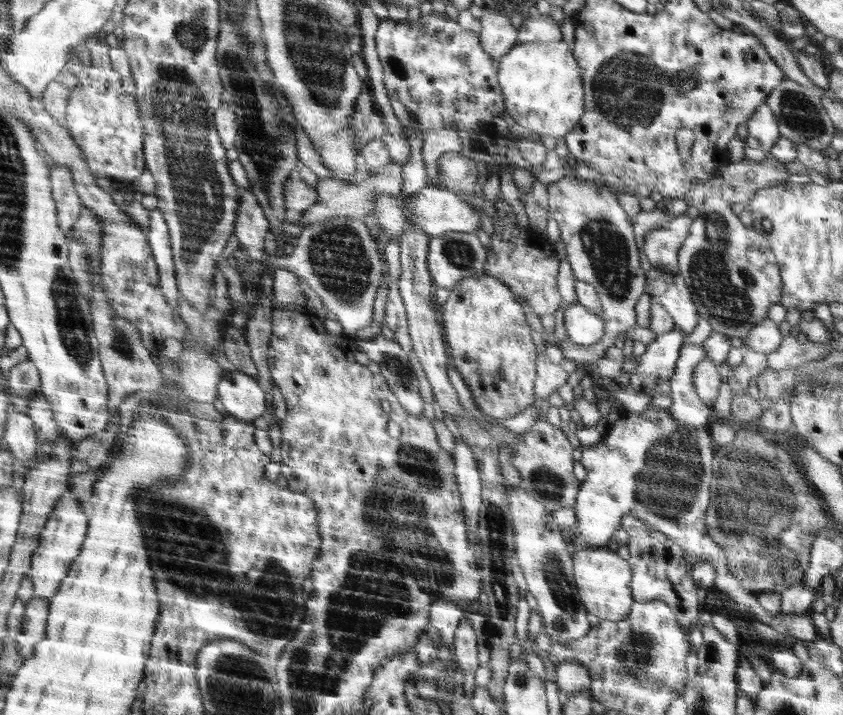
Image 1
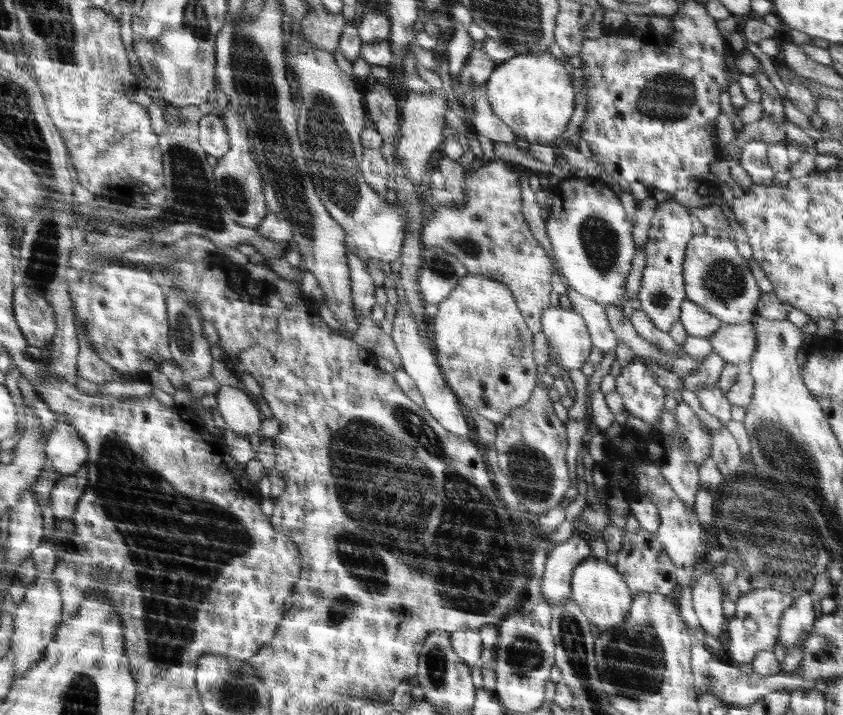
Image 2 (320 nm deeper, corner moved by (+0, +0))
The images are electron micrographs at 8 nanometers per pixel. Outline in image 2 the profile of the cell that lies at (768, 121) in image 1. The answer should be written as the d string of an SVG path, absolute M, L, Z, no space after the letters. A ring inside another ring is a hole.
M751 140L742 149L740 166L748 173L753 185L772 187L775 182L775 170L768 161L768 147L767 141Z

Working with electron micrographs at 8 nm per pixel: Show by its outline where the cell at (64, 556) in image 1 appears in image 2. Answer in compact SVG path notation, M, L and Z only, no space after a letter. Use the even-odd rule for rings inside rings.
M39 572L38 574L40 574L40 578L37 578L29 587L26 598L15 612L17 615L16 634L12 652L16 655L16 681L32 670L32 667L40 663L40 660L43 660L44 652L47 651L48 645L55 640L55 633L62 622L63 599L58 577L54 576L52 572L50 574Z

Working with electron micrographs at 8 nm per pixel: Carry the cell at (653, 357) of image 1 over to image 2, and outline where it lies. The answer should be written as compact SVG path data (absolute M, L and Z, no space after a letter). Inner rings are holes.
M636 359L621 368L616 376L615 391L623 400L625 410L641 418L644 422L654 423L664 412L664 387L658 385L648 370L644 360Z

